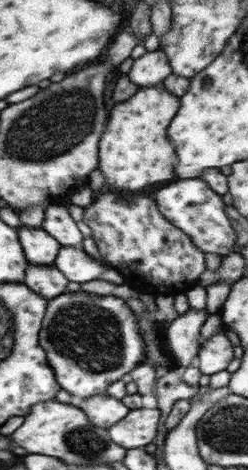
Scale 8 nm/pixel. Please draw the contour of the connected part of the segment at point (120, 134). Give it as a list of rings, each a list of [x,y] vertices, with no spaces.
[[[162,83],[142,87],[130,101],[116,105],[110,117],[110,127],[102,137],[102,167],[106,185],[120,191],[144,191],[156,183],[172,179],[174,149],[166,139],[166,127],[174,117],[178,99],[166,91]]]

